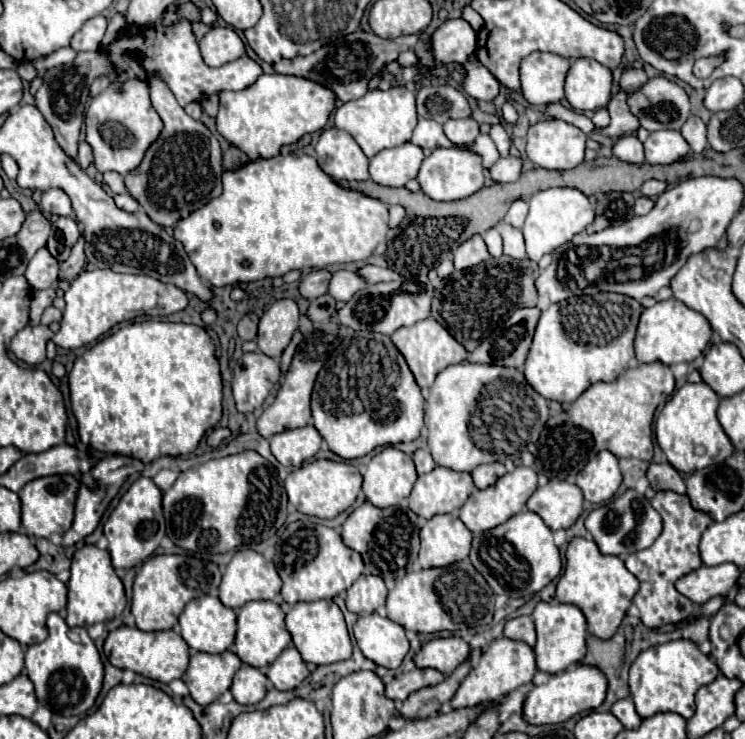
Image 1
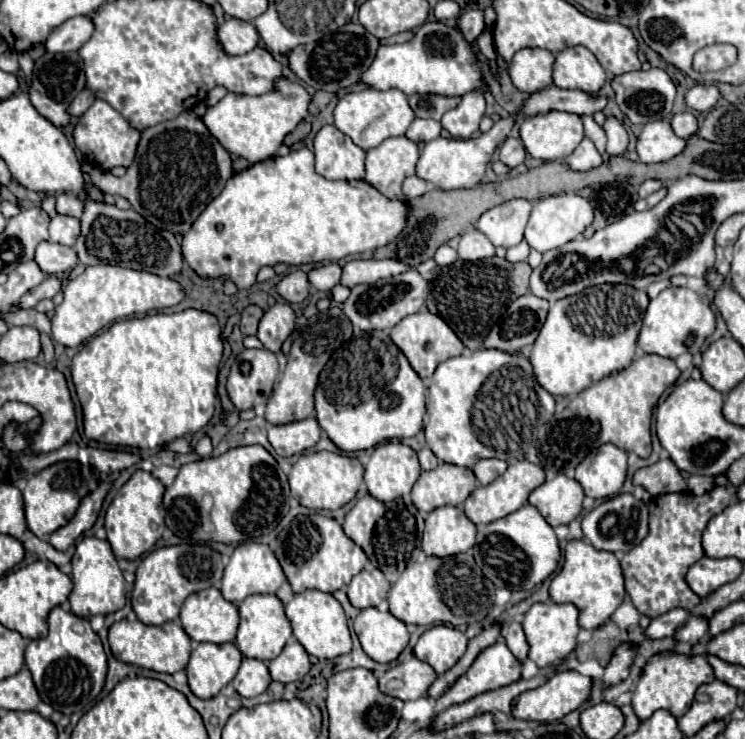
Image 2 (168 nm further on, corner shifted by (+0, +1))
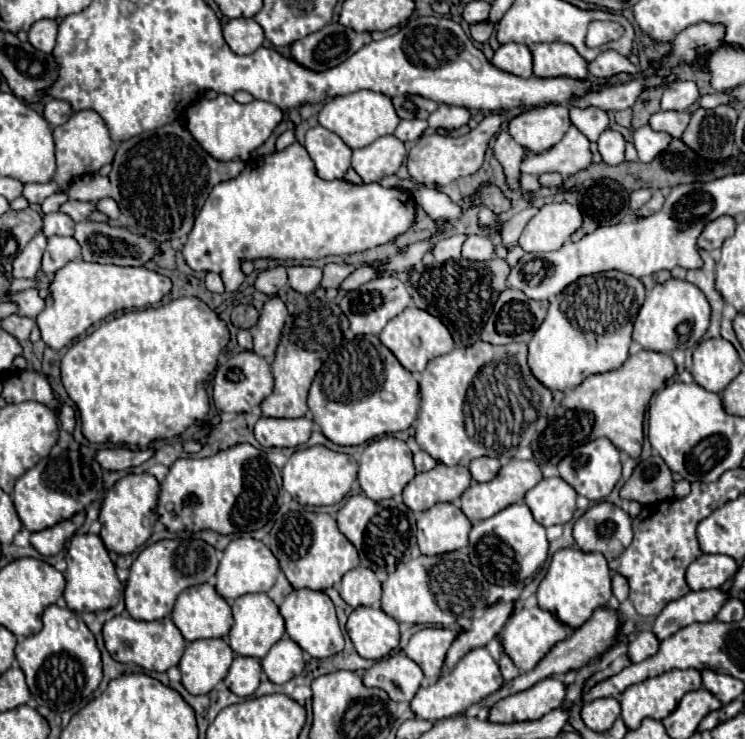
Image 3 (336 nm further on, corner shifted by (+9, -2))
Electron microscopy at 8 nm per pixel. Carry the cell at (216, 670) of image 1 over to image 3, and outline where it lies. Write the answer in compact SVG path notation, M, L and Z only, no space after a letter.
M220 638L190 642L178 664L184 688L194 696L208 694L220 680L224 680L232 660L232 648Z

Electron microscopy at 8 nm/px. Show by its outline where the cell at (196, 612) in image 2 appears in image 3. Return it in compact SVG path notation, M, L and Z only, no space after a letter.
M200 584L196 588L186 588L178 596L172 622L188 642L226 638L232 628L232 612L212 584Z

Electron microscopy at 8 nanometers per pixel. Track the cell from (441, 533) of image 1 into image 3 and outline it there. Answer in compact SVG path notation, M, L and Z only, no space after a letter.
M434 504L418 518L418 548L424 556L446 554L468 544L472 524L456 504Z

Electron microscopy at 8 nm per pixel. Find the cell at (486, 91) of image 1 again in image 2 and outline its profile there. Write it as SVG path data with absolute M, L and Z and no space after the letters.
M611 117L611 119L605 121L603 129L607 133L607 153L609 155L625 155L627 145L629 145L629 135L623 129L621 121Z

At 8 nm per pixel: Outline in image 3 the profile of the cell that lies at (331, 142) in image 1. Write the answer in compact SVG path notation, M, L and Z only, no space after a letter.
M314 126L306 132L304 148L316 166L316 174L324 180L344 178L350 168L352 150L342 142L342 138L322 126Z

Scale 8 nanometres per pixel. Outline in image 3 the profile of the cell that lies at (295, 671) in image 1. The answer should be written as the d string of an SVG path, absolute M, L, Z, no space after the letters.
M284 636L270 648L260 664L270 682L286 684L304 670L304 652L290 636Z

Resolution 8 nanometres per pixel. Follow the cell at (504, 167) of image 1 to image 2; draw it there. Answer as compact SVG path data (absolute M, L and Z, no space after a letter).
M507 137L505 143L501 145L499 159L509 167L519 167L525 161L525 147L521 145L521 139Z

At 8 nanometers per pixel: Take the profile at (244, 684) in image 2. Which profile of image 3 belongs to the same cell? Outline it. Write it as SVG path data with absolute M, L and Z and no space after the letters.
M236 656L228 670L228 676L224 678L224 684L236 696L250 698L260 684L260 674L262 674L262 666L258 658Z

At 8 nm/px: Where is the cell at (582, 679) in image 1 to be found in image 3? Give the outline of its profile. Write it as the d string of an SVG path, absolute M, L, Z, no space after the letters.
M544 678L540 684L528 688L528 692L518 692L502 698L490 708L492 722L522 722L538 720L550 710L562 706L566 698L566 684L560 678Z

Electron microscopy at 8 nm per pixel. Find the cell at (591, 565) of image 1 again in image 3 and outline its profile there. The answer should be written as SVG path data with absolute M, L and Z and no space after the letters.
M562 548L552 556L550 568L544 576L544 580L538 586L538 606L556 612L556 616L570 626L572 630L578 630L594 610L608 606L608 600L612 596L612 570L608 568L606 558L600 552L582 552L578 548Z

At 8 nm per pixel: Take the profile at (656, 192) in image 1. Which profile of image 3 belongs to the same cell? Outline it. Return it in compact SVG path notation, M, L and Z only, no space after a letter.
M640 188L640 190L634 190L632 194L630 194L630 208L632 210L636 210L636 208L640 208L640 206L644 206L648 200L650 200L650 190L648 188Z

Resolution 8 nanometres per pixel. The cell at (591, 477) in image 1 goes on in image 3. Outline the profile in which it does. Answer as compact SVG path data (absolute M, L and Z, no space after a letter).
M598 438L594 442L588 442L576 450L572 450L560 464L558 464L560 478L564 478L580 496L588 500L604 500L612 488L616 486L618 478L621 477L622 465L618 448L608 438Z

